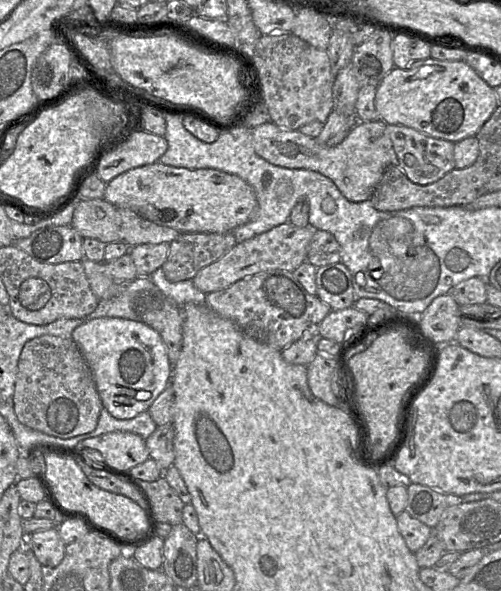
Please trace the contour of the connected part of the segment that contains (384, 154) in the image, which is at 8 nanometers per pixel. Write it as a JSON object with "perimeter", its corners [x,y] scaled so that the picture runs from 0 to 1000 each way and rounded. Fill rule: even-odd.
{"perimeter":[[[758,201],[739,206],[715,206],[697,222],[689,235],[667,249],[655,249],[633,239],[631,234],[607,228],[597,220],[569,220],[549,208],[533,206],[499,220],[501,242],[509,257],[535,274],[567,283],[613,286],[631,289],[661,303],[681,327],[701,342],[739,338],[766,289],[778,279],[790,279],[792,266],[782,247],[782,239],[766,228],[770,208]]]}

